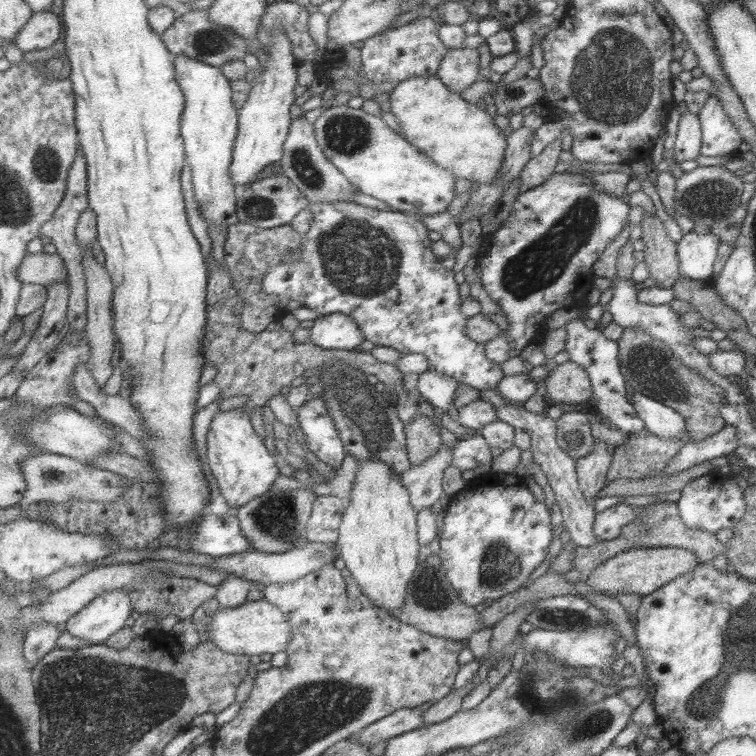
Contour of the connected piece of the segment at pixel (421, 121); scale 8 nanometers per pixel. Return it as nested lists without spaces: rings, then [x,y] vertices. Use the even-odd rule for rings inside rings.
[[[438,75],[414,76],[391,94],[391,112],[403,129],[403,135],[413,141],[423,153],[456,173],[458,178],[494,184],[505,166],[508,138],[494,124],[493,118],[454,92]]]

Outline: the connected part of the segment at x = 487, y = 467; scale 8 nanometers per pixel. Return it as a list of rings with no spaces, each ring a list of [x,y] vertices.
[[[479,434],[465,436],[465,439],[454,448],[454,465],[462,471],[474,471],[475,478],[492,472],[492,449]]]

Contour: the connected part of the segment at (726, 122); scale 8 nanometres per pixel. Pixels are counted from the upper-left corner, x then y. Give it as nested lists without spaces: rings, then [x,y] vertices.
[[[710,96],[707,104],[697,115],[702,130],[700,154],[723,156],[731,160],[739,155],[738,148],[743,140],[736,126],[723,111],[722,104]]]

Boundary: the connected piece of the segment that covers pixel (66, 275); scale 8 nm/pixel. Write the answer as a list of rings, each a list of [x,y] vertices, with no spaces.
[[[31,254],[22,263],[18,276],[24,284],[42,284],[52,287],[58,281],[71,283],[70,270],[66,260],[60,254]]]

